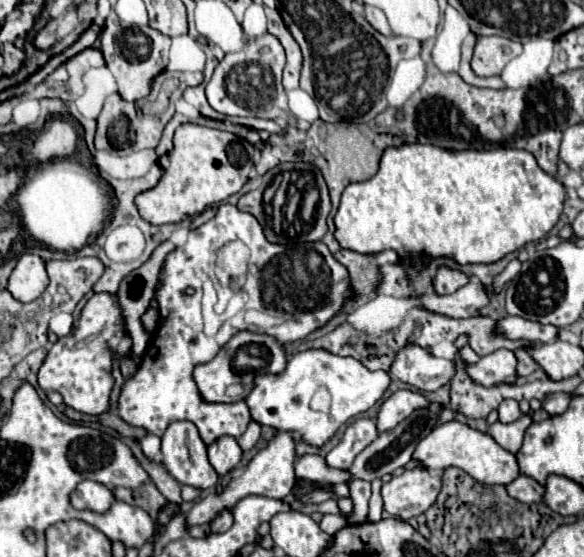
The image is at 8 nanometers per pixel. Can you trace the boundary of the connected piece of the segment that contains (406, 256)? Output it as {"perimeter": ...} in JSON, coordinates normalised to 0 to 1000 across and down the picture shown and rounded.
{"perimeter":[[[692,259],[658,273],[640,320],[592,334],[572,391],[572,424],[586,445],[606,452],[647,456],[671,445],[685,456],[688,470],[709,470],[729,460],[771,460],[788,474],[839,474],[904,434],[932,427],[955,399],[966,359],[966,330],[928,309],[908,273],[877,266],[764,273],[733,259]]]}

